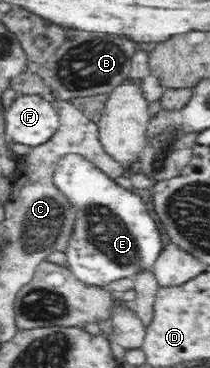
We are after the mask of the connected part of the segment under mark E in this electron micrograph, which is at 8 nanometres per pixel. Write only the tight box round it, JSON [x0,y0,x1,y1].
[54,154,163,286]

